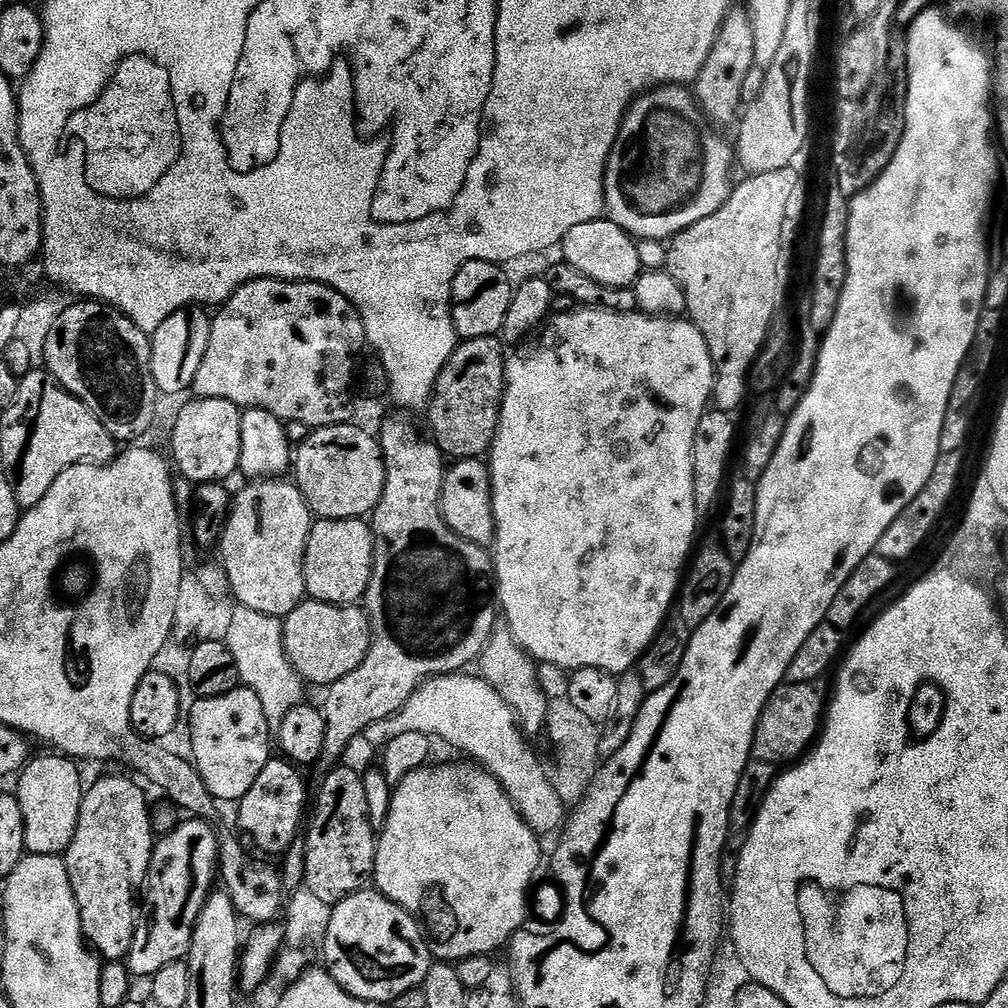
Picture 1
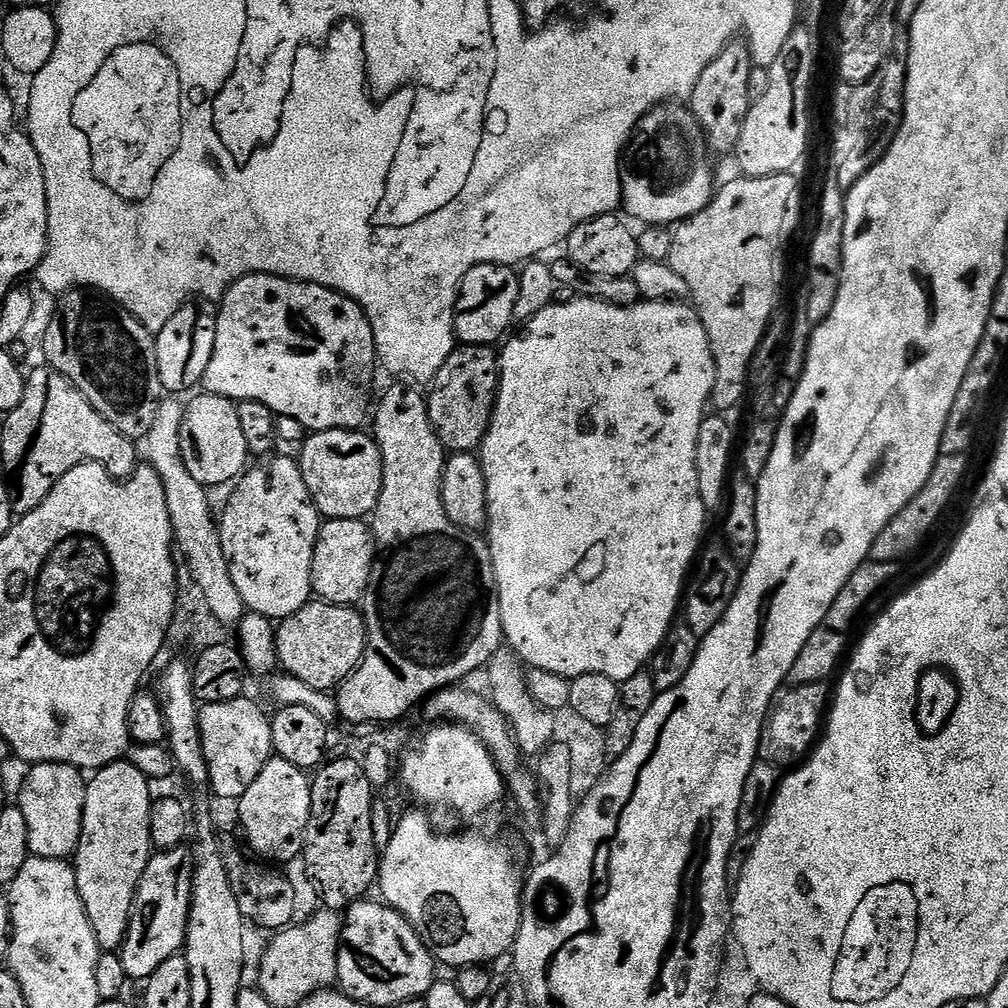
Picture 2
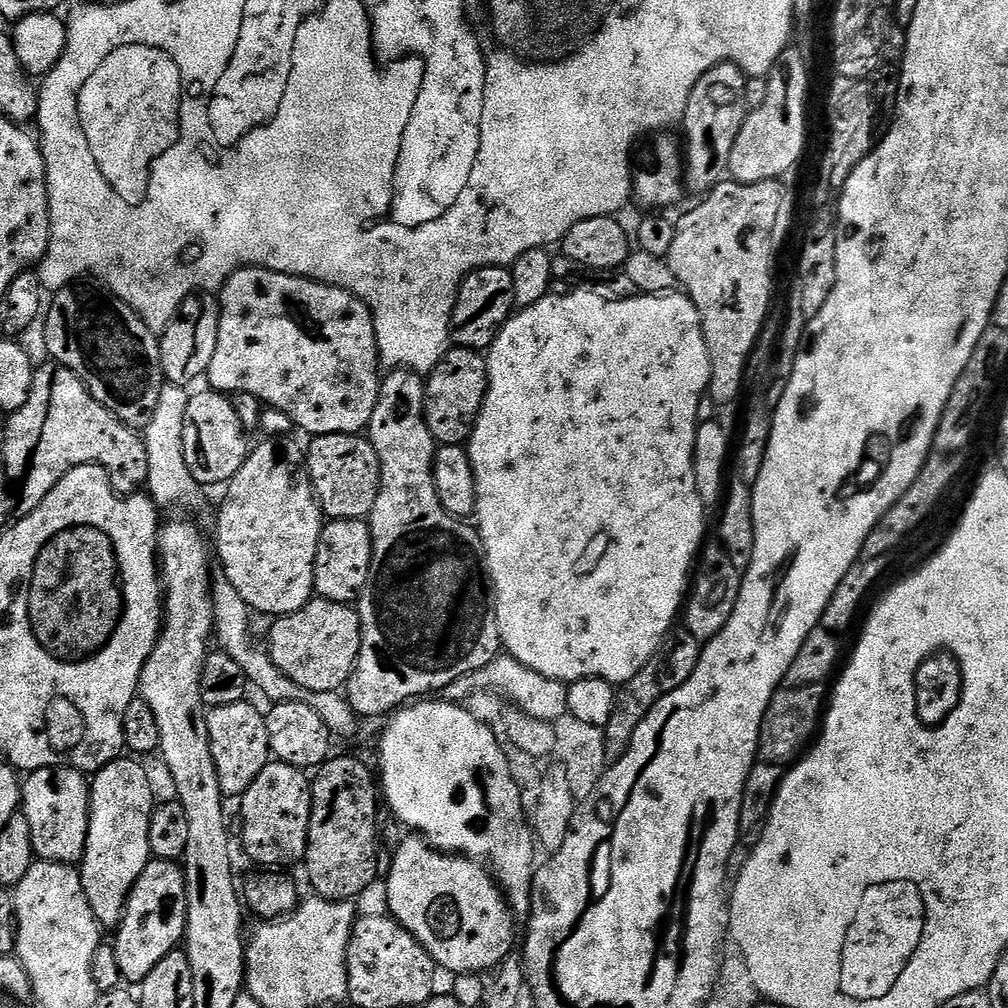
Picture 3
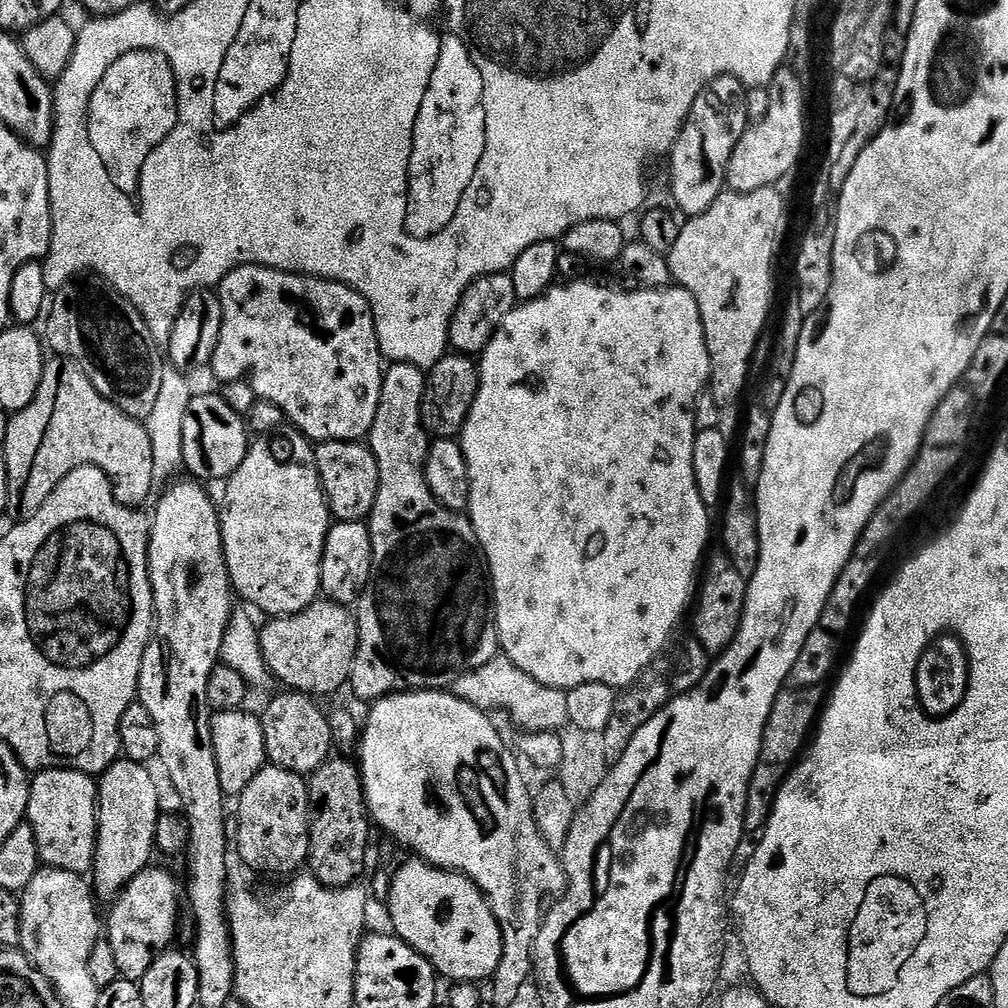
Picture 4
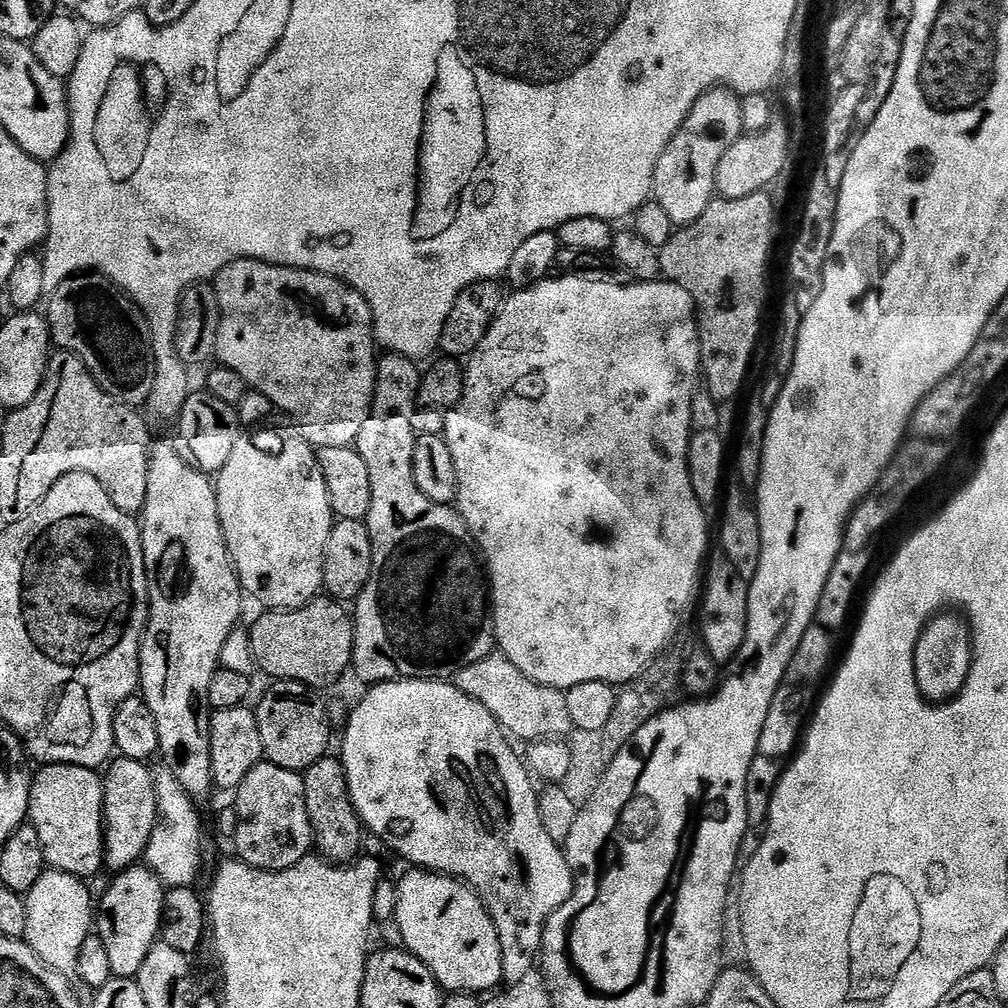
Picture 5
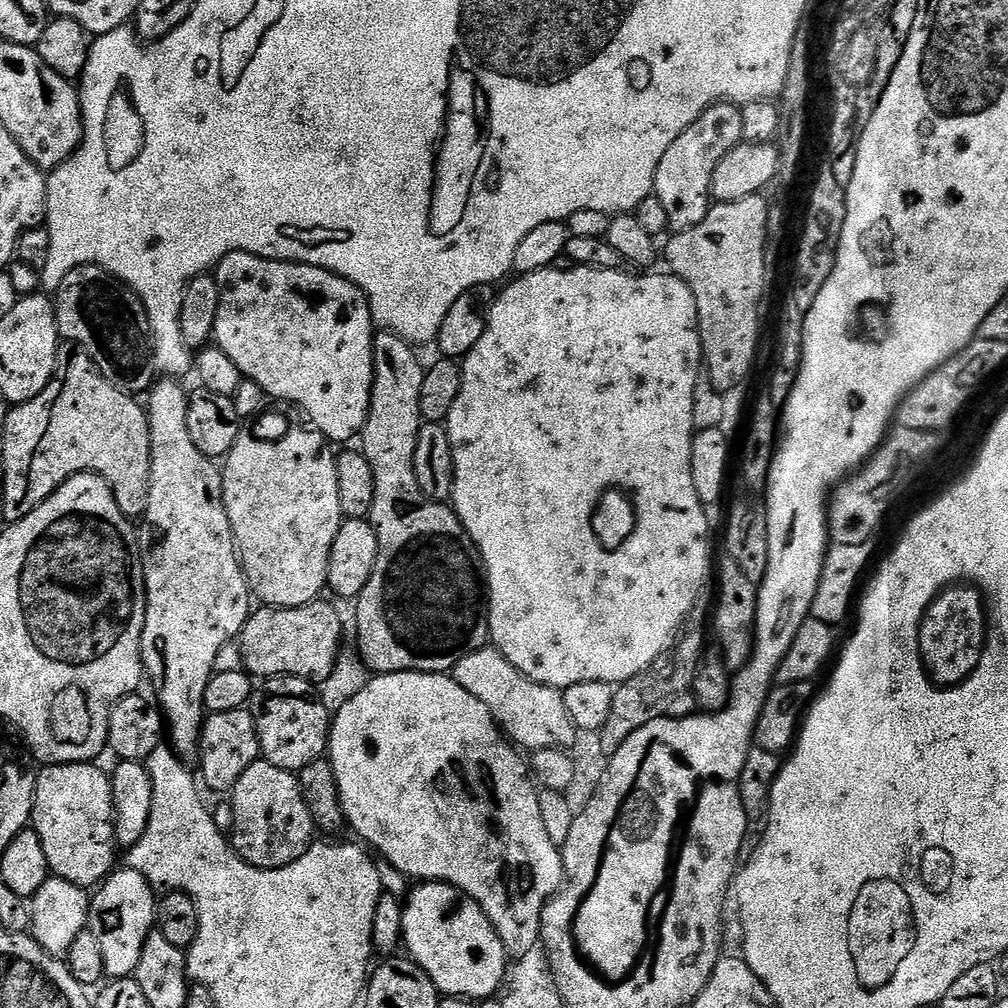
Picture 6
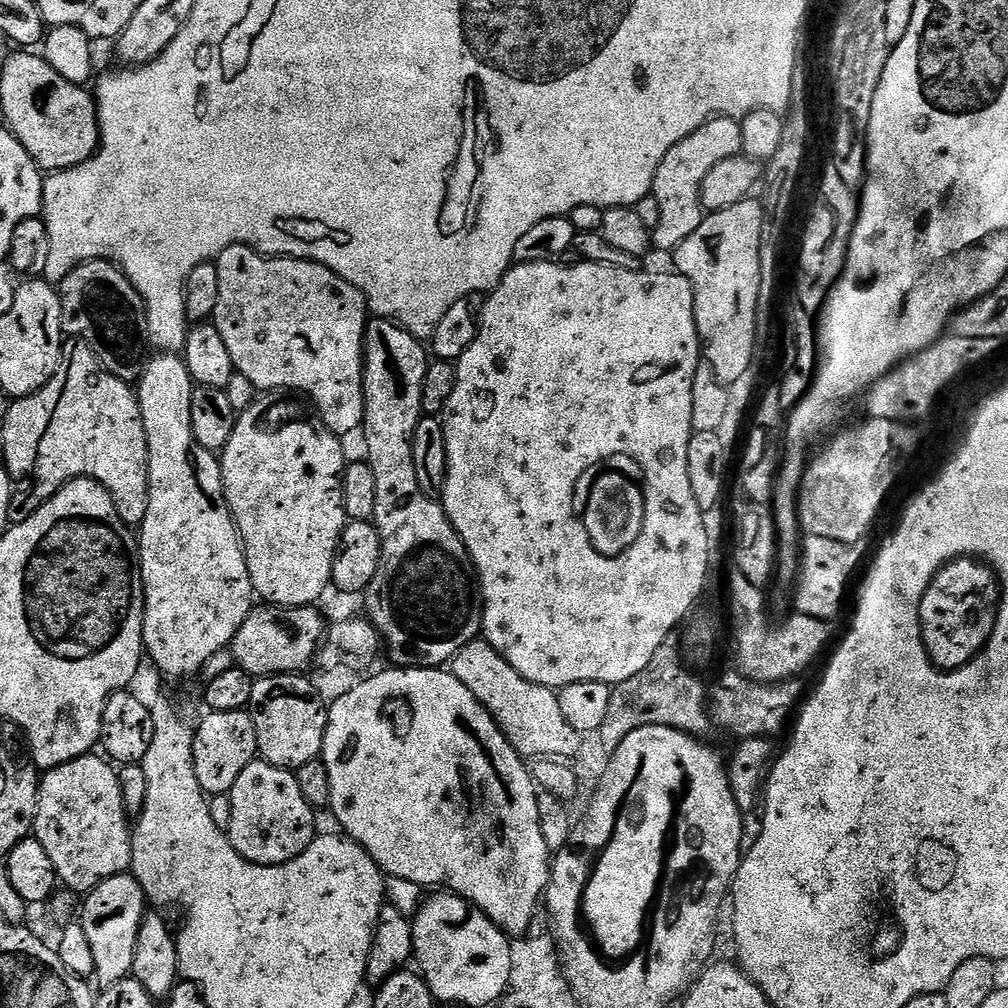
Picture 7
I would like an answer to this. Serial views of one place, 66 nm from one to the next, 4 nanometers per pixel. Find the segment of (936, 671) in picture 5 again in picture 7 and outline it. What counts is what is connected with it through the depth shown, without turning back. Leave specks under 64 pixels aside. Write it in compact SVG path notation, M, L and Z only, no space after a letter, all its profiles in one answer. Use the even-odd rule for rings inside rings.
M965 558L951 560L932 579L920 603L920 637L933 664L942 672L956 672L980 655L996 625L1000 581L987 564Z

